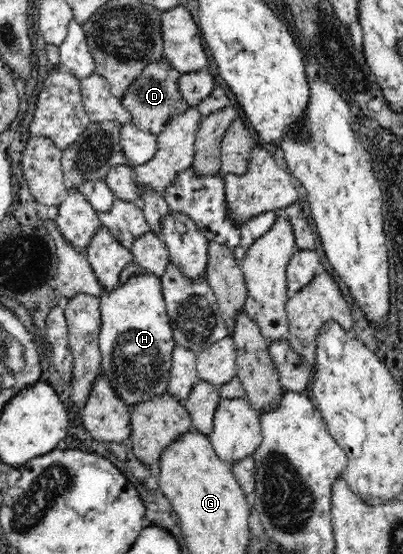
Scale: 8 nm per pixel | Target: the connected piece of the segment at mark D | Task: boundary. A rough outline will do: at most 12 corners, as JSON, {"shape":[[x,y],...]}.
{"shape":[[162,57],[121,97],[130,123],[158,135],[189,108]]}

